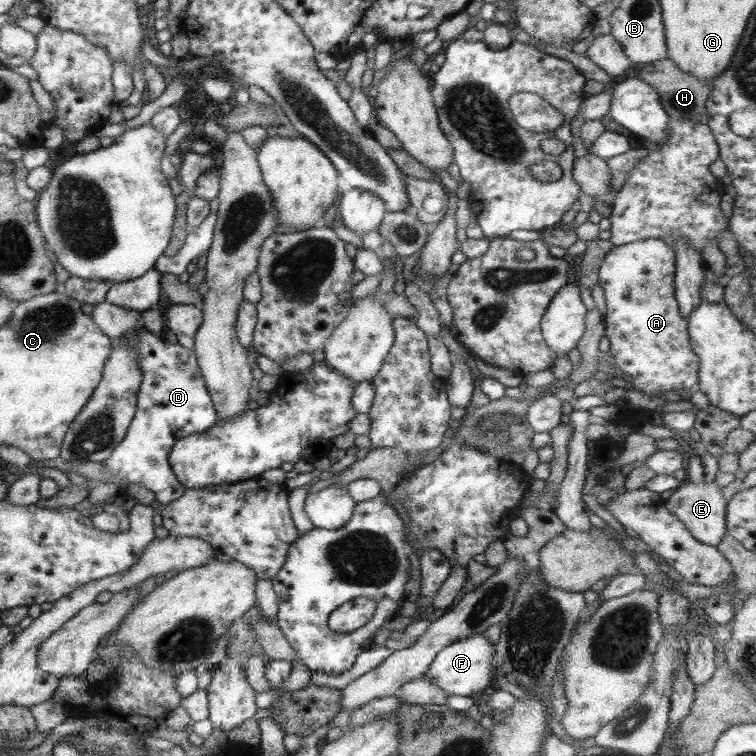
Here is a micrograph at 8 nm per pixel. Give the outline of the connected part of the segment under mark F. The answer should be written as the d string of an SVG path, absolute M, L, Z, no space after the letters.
M482 633L453 641L436 654L423 677L447 695L470 697L495 682L495 674L491 670L491 655L494 654L494 646L495 644L490 643Z

